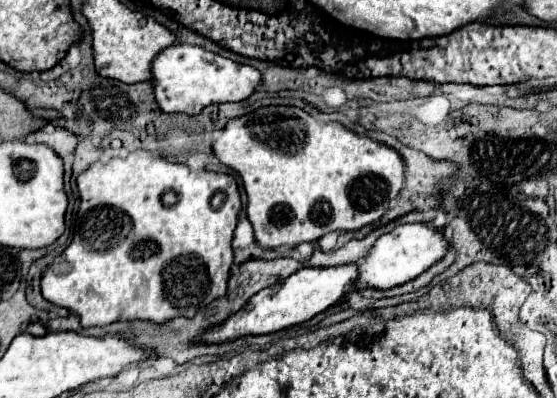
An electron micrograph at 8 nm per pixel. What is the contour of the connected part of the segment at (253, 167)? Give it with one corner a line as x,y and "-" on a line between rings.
261,107
249,115
231,119
213,145
215,157
237,171
247,191
247,217
253,223
255,239
263,247
297,247
303,241
317,241
329,231
355,231
381,219
403,185
403,157
369,137
361,137
341,123
321,123
297,107

